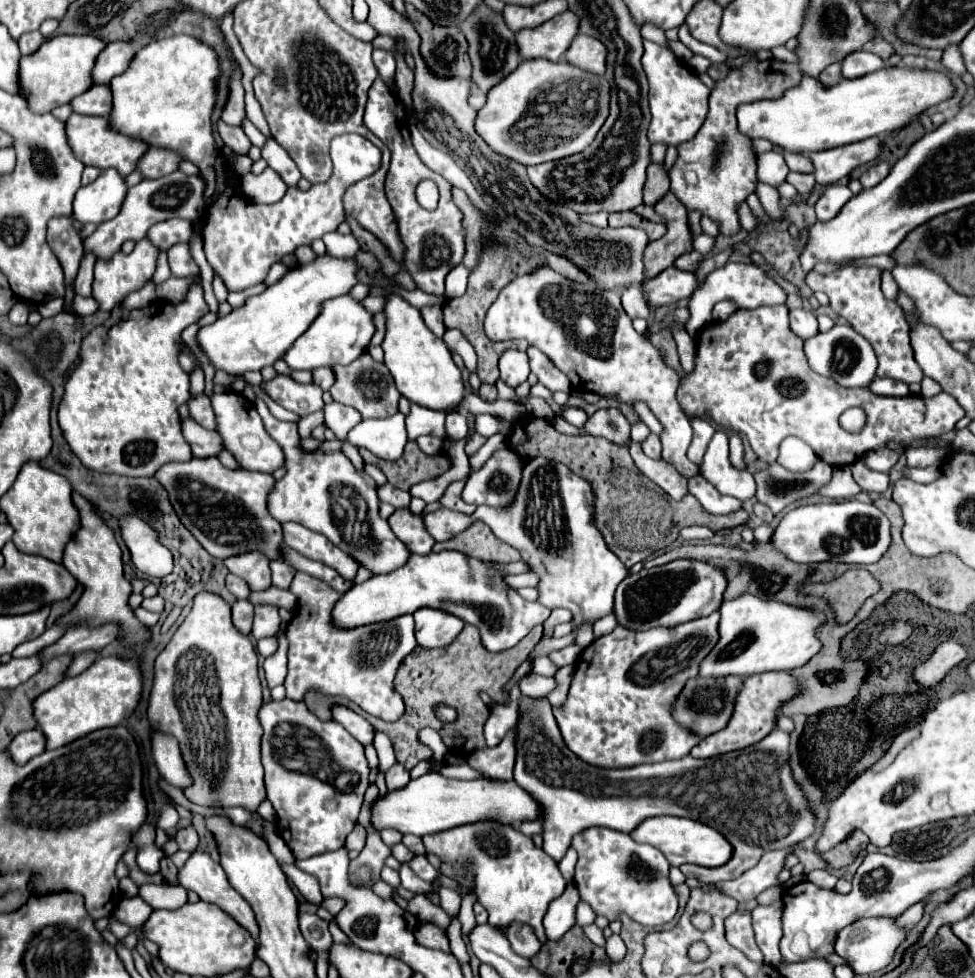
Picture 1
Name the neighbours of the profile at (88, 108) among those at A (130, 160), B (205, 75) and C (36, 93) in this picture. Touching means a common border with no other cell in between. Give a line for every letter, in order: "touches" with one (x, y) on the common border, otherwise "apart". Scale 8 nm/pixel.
A: touches (89, 115)
B: touches (111, 98)
C: touches (80, 93)

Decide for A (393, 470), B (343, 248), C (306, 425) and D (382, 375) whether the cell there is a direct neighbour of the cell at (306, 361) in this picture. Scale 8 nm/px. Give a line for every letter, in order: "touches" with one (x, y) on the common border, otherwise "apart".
A: apart
B: apart
C: apart
D: touches (350, 363)

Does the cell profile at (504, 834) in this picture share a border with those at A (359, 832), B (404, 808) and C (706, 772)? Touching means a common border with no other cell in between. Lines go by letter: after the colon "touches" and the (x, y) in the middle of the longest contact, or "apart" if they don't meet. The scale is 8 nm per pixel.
A: apart
B: touches (471, 823)
C: touches (549, 855)

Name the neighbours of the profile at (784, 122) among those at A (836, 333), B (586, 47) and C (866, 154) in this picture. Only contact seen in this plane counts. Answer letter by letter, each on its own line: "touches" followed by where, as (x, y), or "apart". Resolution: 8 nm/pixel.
A: apart
B: apart
C: touches (844, 144)

